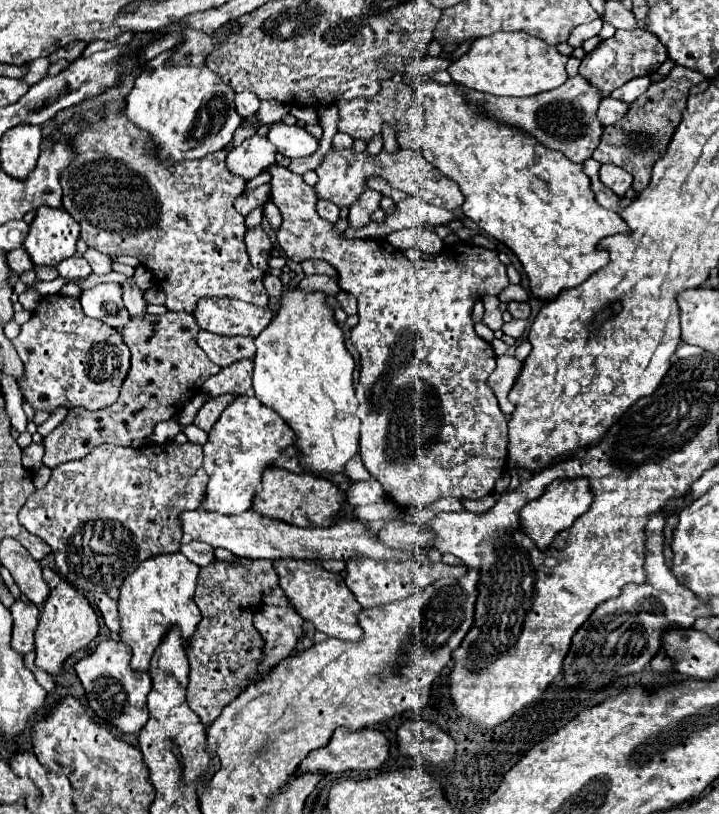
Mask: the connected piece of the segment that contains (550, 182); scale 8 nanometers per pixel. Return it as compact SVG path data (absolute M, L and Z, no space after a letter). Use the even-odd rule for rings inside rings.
M432 79L414 81L410 93L412 107L406 113L406 123L410 131L408 137L412 137L416 143L416 149L412 150L424 153L424 157L442 175L446 175L460 187L462 195L466 197L462 205L462 213L466 217L476 221L480 229L484 229L494 239L500 239L516 253L530 279L530 291L538 299L554 299L564 287L582 283L590 273L600 271L600 267L608 263L608 253L596 249L598 241L604 235L628 233L628 227L618 213L596 203L590 189L590 179L582 171L582 165L572 163L560 151L550 151L526 131L520 131L514 125L486 115L482 103L470 103L462 95L460 85L454 81L450 81L450 85L434 83Z

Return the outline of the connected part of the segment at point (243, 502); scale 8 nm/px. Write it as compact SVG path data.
M238 397L228 405L216 421L204 445L204 469L208 473L208 489L202 509L218 513L240 513L252 507L254 495L260 491L264 469L274 465L280 451L294 445L294 431L286 427L280 415L262 405L256 397Z

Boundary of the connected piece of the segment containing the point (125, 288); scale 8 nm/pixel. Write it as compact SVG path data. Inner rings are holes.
M130 277L126 283L122 283L122 299L124 299L124 305L130 315L146 315L146 311L144 311L146 301L144 301L144 295L138 289L134 277Z

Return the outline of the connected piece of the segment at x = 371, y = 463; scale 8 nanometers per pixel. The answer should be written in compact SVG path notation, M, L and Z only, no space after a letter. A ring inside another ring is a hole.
M270 165L270 175L272 175L272 193L270 199L276 203L276 207L282 213L282 225L276 231L276 239L278 245L282 247L282 251L286 253L286 257L290 257L296 263L302 263L306 259L322 259L328 261L332 267L336 267L338 271L338 283L340 289L352 293L358 299L358 325L352 329L350 339L354 343L354 347L360 353L360 379L356 385L356 397L358 397L358 417L360 417L360 453L362 453L362 461L364 467L370 471L370 475L382 483L386 497L390 497L402 511L406 511L408 521L424 527L426 523L430 523L430 519L436 517L434 511L428 509L428 505L436 503L442 497L458 497L458 499L480 499L486 497L494 491L496 481L502 477L502 473L506 471L506 451L508 451L508 421L504 417L504 413L498 407L496 395L494 391L490 391L486 379L490 375L490 371L496 367L496 357L494 357L494 349L490 343L486 343L484 339L480 339L474 331L474 321L472 321L472 307L476 303L476 299L482 299L484 295L498 295L504 287L510 285L508 277L506 277L506 267L500 263L498 259L498 251L490 251L484 247L478 247L474 243L468 241L456 241L450 245L444 245L444 249L438 253L438 259L428 259L428 261L410 261L400 249L392 247L386 239L346 239L342 237L342 233L338 233L334 229L334 223L326 223L326 219L322 219L316 213L316 201L318 195L314 195L314 189L310 185L304 183L302 175L294 175L292 171L288 171L286 167L278 167L278 165Z

